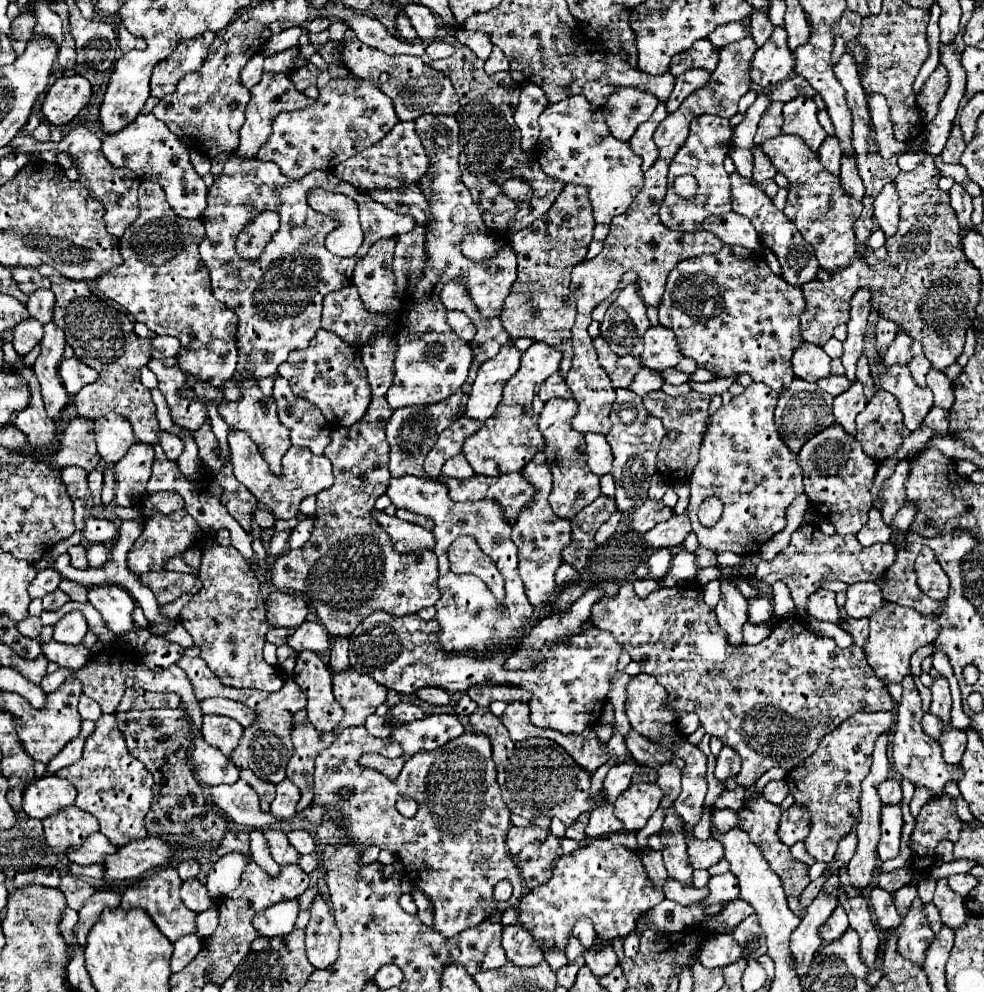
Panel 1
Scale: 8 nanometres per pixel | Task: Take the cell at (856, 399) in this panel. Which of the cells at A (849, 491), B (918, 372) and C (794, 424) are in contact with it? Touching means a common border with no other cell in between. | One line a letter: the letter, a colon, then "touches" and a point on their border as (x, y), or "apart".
A: touches (844, 429)
B: apart
C: touches (832, 410)

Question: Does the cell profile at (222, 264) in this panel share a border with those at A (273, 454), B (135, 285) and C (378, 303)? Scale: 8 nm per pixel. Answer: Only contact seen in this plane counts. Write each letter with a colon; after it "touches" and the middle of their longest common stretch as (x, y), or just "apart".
A: touches (238, 386)
B: touches (220, 301)
C: touches (366, 253)

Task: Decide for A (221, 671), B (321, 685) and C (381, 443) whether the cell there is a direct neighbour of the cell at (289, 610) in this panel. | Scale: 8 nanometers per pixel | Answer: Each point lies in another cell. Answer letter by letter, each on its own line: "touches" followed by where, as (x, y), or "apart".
A: touches (266, 614)
B: apart
C: touches (298, 594)

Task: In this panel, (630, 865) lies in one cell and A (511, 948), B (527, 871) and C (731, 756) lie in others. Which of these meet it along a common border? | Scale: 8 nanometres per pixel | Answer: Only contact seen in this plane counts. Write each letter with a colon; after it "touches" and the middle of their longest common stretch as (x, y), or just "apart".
A: touches (531, 935)
B: touches (553, 869)
C: apart

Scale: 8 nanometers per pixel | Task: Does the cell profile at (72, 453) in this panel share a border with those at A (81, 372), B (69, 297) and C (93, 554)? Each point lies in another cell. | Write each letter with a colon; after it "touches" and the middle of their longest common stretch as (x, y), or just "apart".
A: apart
B: touches (86, 418)
C: apart

